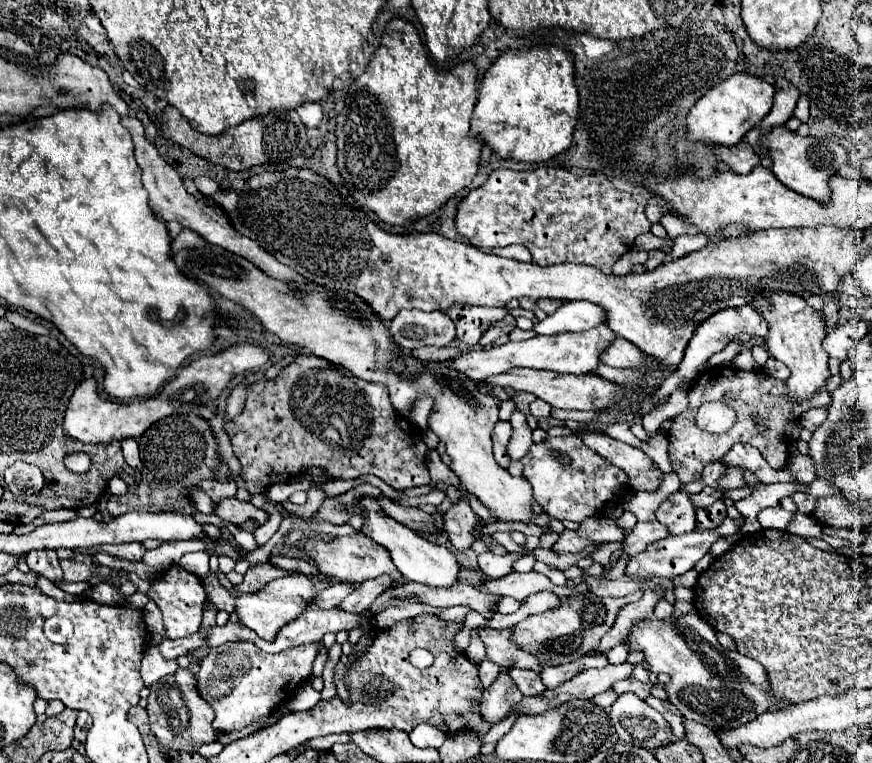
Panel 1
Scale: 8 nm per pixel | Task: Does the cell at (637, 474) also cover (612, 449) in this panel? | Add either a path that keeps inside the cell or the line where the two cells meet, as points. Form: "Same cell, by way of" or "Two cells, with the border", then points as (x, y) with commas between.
Same cell, by way of (630, 457)

